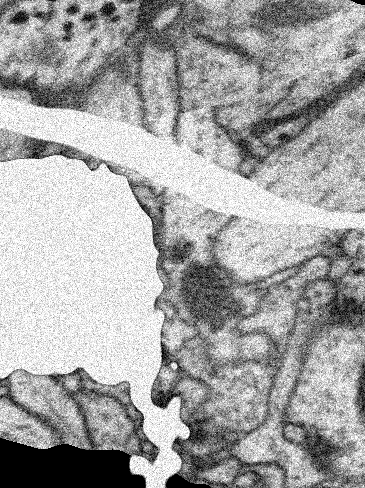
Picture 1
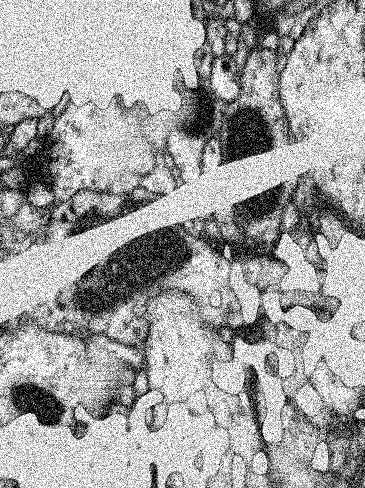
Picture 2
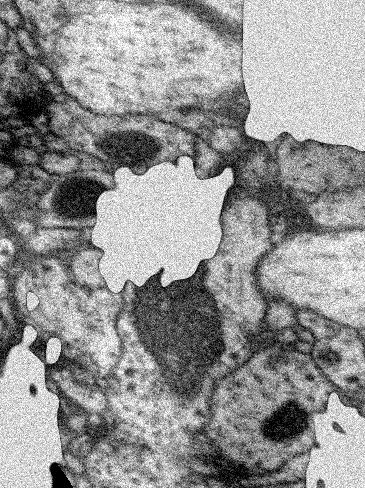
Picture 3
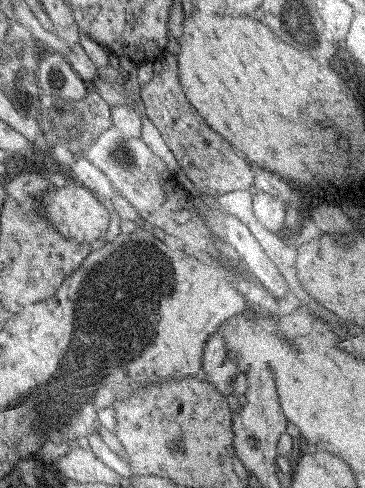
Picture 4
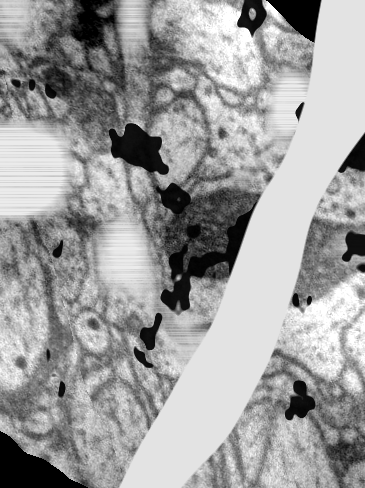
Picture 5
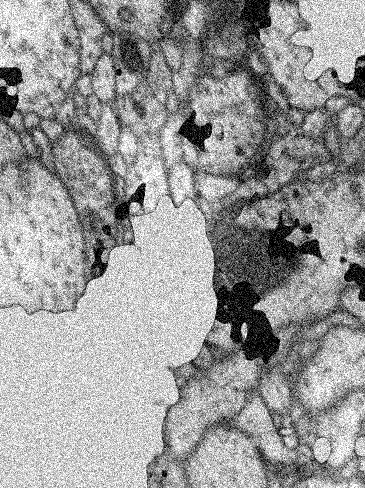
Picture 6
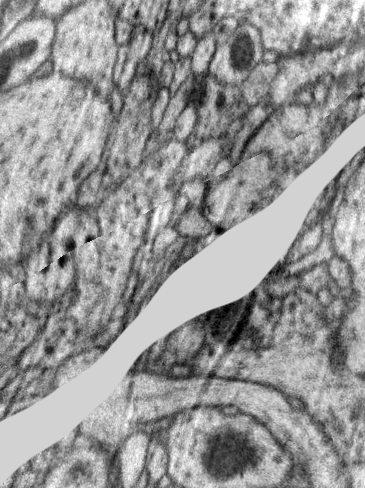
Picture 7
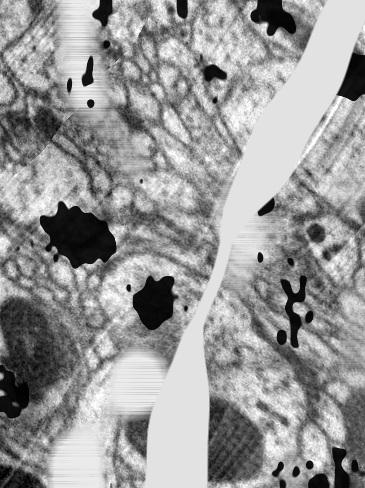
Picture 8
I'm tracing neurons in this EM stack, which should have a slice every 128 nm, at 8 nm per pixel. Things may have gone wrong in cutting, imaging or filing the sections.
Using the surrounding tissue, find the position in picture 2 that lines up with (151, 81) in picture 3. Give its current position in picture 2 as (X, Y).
(333, 176)

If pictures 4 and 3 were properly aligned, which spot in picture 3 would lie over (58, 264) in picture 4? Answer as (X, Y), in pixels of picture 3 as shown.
(107, 323)

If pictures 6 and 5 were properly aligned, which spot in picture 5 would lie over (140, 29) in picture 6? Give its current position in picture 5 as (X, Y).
(69, 59)

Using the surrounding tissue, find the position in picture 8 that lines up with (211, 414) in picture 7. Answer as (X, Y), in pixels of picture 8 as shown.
(218, 402)

